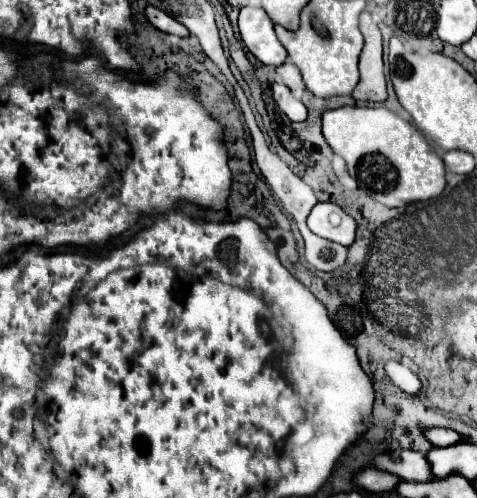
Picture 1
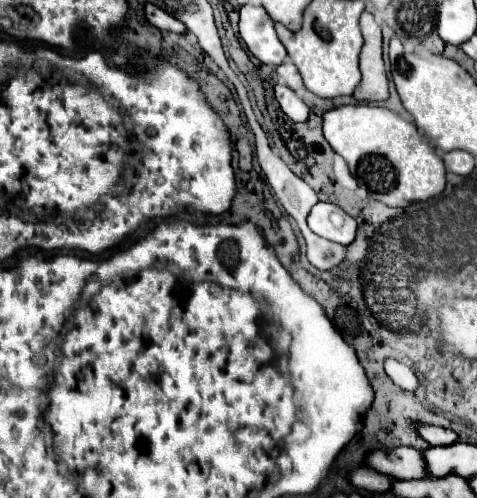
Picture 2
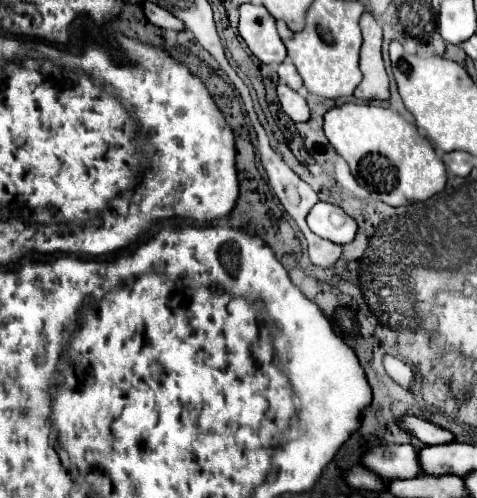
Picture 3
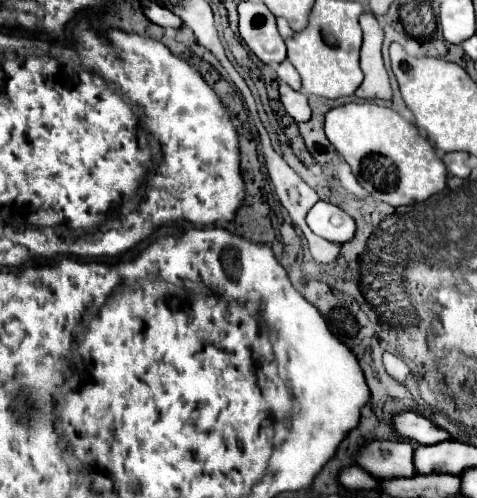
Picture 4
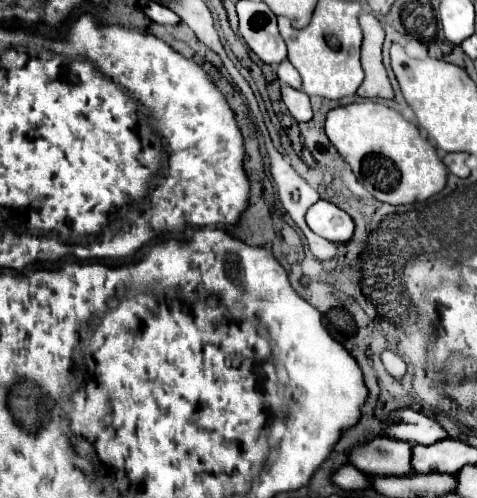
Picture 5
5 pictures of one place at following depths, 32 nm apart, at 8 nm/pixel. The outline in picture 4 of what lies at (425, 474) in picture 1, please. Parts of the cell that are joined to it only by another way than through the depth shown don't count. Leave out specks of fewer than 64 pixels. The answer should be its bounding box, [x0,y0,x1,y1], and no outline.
[356,442,416,480]

